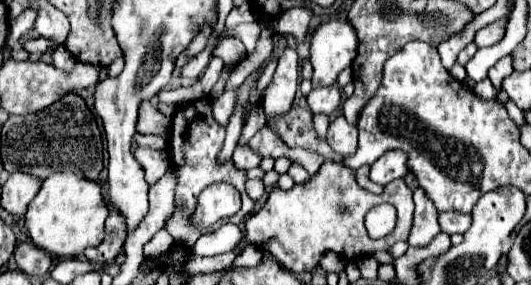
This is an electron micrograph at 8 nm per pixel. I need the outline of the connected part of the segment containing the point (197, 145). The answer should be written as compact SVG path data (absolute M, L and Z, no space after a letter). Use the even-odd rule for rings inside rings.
M207 99L199 101L199 103L193 103L193 105L187 105L187 107L179 107L177 113L175 113L175 119L173 119L173 125L181 121L185 123L185 145L183 145L183 165L175 167L175 173L177 173L177 185L175 185L175 211L171 213L171 217L167 219L165 223L165 231L169 231L169 235L187 247L192 247L197 239L203 235L203 230L197 229L189 225L189 216L191 211L195 209L195 203L197 203L197 193L201 193L201 189L205 189L207 185L211 183L219 183L219 181L225 181L225 183L231 183L239 193L241 193L241 199L243 199L243 207L239 209L239 213L235 213L229 221L231 223L241 223L245 221L245 217L253 211L255 207L255 201L247 195L245 191L245 183L247 183L247 171L245 169L239 169L235 167L233 159L225 161L225 163L219 163L217 155L219 151L223 149L223 139L225 139L225 127L219 125L213 115L211 115L211 103ZM187 113L193 113L193 119L187 119Z

